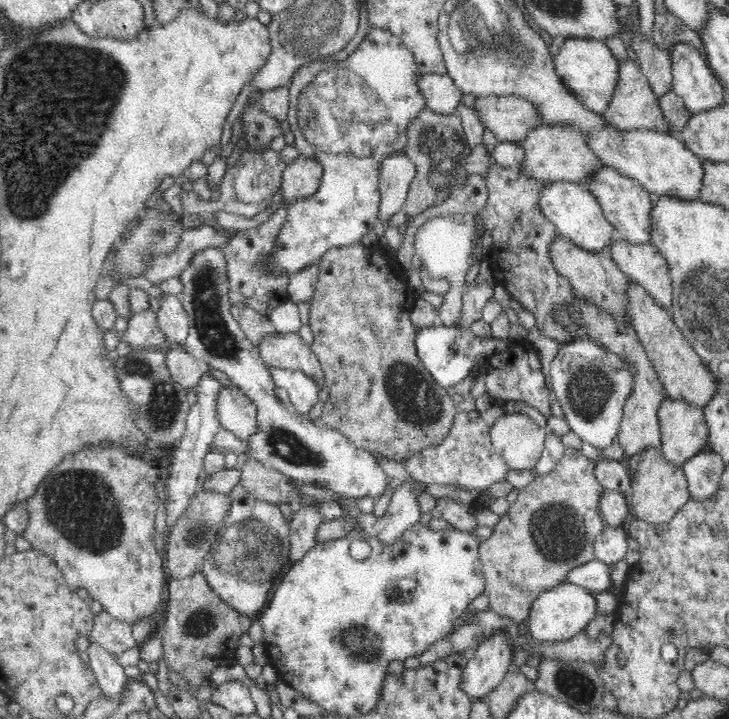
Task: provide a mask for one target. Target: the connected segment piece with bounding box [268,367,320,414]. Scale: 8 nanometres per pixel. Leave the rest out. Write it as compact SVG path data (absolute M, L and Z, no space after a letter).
M271 368L270 373L274 377L277 388L284 388L288 392L290 402L296 407L299 413L308 413L318 402L320 394L319 386L312 377L300 371L288 371L278 368Z

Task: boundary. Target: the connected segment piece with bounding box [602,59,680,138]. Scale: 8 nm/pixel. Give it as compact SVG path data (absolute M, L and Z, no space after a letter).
M620 60L619 61L619 67L617 70L617 81L615 86L615 92L612 95L611 101L608 103L608 106L604 109L604 112L602 114L604 118L606 119L606 122L609 125L612 125L620 130L636 130L636 129L652 129L657 130L662 133L668 133L668 135L672 135L672 137L680 138L680 134L676 134L676 136L673 136L673 134L669 134L669 132L665 132L665 120L662 118L662 111L660 110L660 105L658 104L658 98L653 93L653 90L651 89L651 86L648 84L647 78L644 76L644 73L641 71L641 68L639 67L639 64L634 62L633 60Z

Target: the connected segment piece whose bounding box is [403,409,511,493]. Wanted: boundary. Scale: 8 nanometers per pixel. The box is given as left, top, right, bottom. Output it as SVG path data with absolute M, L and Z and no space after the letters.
M456 409L450 427L450 438L438 446L412 454L403 464L406 470L426 488L439 484L454 490L481 493L482 490L494 487L498 482L506 482L506 476L511 469L487 439L489 428L476 409L469 412Z

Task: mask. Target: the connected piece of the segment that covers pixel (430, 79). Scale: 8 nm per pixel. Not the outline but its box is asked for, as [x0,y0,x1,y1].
[416,74,461,114]

